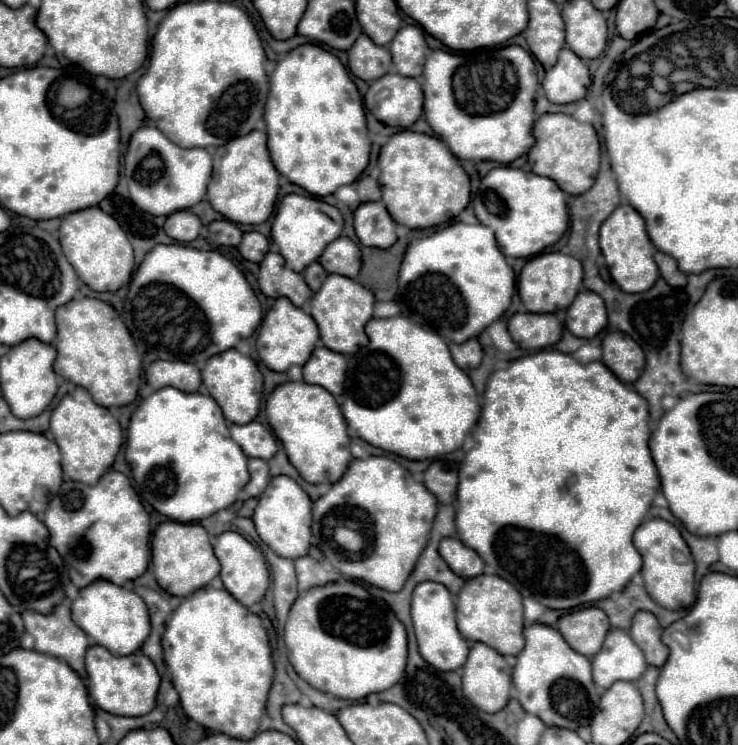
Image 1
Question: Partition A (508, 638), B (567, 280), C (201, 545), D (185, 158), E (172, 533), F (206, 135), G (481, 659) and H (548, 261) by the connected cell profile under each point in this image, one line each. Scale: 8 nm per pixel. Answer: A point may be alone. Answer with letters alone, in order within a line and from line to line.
A
B H
C E
D
F
G

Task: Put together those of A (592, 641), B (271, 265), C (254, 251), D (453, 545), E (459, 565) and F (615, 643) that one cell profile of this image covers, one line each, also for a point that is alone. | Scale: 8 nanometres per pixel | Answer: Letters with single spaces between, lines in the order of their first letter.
A
B
C
D E
F

